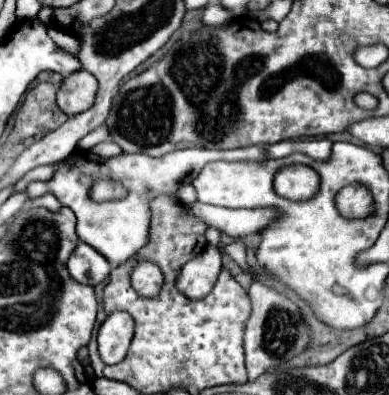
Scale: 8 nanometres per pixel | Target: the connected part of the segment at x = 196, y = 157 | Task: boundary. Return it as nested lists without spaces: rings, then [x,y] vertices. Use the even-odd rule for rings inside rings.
[[[253,145],[243,149],[231,149],[231,151],[215,151],[215,149],[181,149],[167,153],[165,157],[153,159],[147,155],[117,155],[103,159],[95,153],[89,153],[89,167],[75,169],[67,167],[67,163],[59,163],[55,169],[55,175],[45,185],[57,185],[57,199],[61,205],[67,205],[75,217],[77,217],[77,235],[83,243],[97,249],[107,261],[117,267],[125,263],[131,255],[135,255],[145,243],[149,233],[149,199],[155,195],[169,195],[173,199],[179,199],[177,193],[183,187],[183,179],[193,175],[199,167],[203,167],[209,161],[253,161],[263,163],[267,161],[267,147]],[[99,179],[111,179],[119,181],[127,189],[127,197],[117,201],[91,201],[91,185]]]

